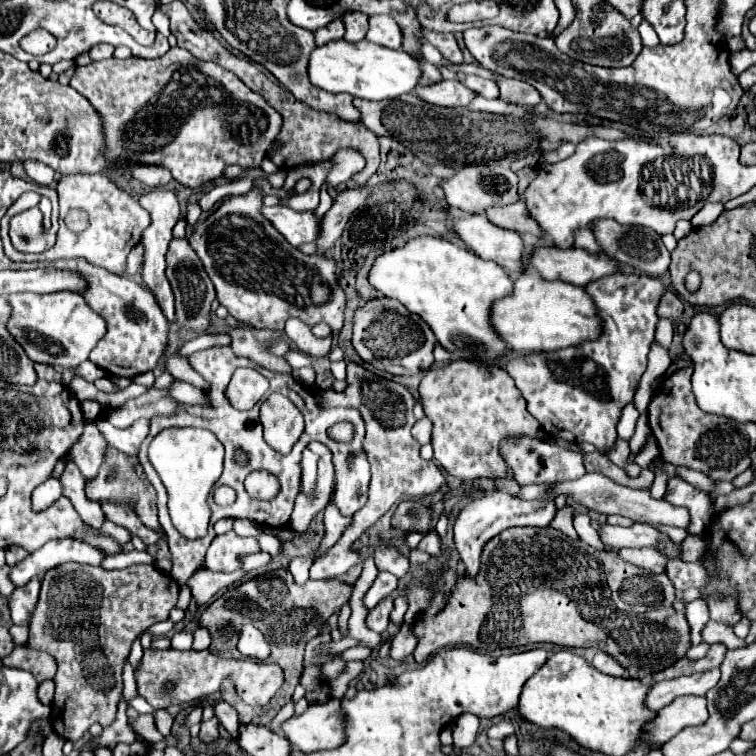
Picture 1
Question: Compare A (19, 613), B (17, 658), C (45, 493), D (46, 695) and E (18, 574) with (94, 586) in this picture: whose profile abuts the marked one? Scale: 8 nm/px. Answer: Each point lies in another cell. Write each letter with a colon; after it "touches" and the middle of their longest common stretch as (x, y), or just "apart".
A: touches (36, 601)
B: touches (48, 654)
C: apart
D: touches (53, 692)
E: touches (67, 562)

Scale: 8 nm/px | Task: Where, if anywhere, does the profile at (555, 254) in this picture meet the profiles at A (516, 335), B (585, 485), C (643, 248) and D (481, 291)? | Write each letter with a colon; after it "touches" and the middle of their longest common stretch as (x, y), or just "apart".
A: touches (555, 279)
B: apart
C: touches (610, 257)
D: apart

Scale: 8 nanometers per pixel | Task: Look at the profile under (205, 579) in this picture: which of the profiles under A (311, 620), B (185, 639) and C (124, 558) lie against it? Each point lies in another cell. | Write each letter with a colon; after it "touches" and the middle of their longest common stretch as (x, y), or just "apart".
A: touches (235, 584)
B: apart
C: apart

